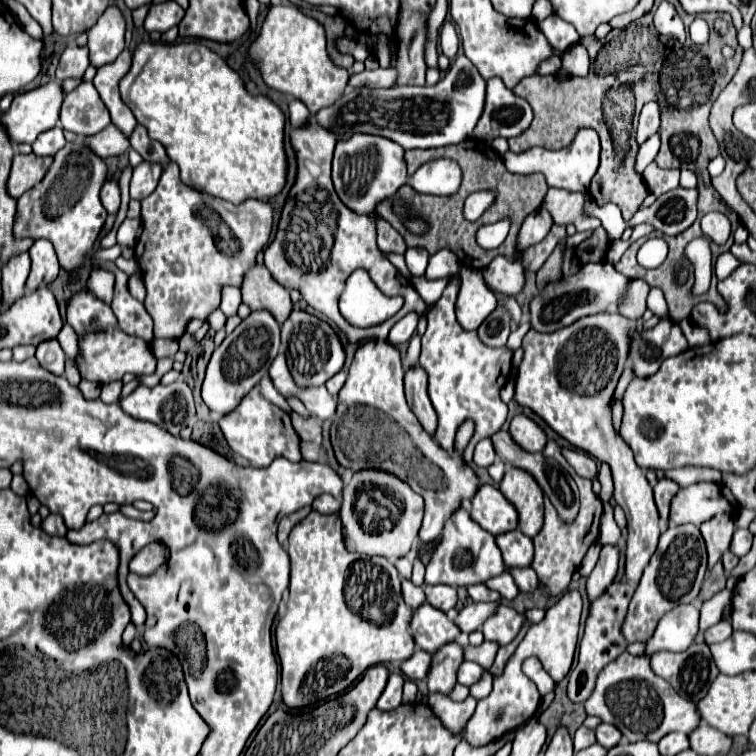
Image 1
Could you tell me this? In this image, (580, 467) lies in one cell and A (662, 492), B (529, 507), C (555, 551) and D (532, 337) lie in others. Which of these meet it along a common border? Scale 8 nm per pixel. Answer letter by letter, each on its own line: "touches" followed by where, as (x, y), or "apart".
A: apart
B: apart
C: touches (572, 466)
D: touches (583, 450)

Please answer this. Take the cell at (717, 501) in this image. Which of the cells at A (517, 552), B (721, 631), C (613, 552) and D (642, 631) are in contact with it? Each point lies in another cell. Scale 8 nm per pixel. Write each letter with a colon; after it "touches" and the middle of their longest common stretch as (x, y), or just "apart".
A: apart
B: apart
C: apart
D: touches (684, 523)

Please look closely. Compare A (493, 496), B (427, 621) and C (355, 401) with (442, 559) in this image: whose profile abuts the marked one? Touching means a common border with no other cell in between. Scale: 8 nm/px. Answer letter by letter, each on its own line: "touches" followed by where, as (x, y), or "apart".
A: touches (477, 522)
B: apart
C: touches (450, 516)

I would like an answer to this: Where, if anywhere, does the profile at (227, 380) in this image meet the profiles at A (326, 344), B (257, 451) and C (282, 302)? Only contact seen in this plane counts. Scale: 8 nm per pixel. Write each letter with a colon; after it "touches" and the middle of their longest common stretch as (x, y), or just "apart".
A: touches (280, 336)
B: touches (239, 402)
C: touches (269, 312)

